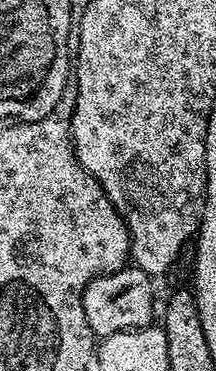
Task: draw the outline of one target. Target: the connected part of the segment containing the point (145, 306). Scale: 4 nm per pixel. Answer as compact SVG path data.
M124 267L116 273L104 273L103 276L95 277L88 283L83 292L83 306L85 307L85 319L89 319L89 327L95 332L96 338L102 339L117 331L143 329L156 320L155 289L151 286L151 281L153 281L152 274L147 273L144 269Z

